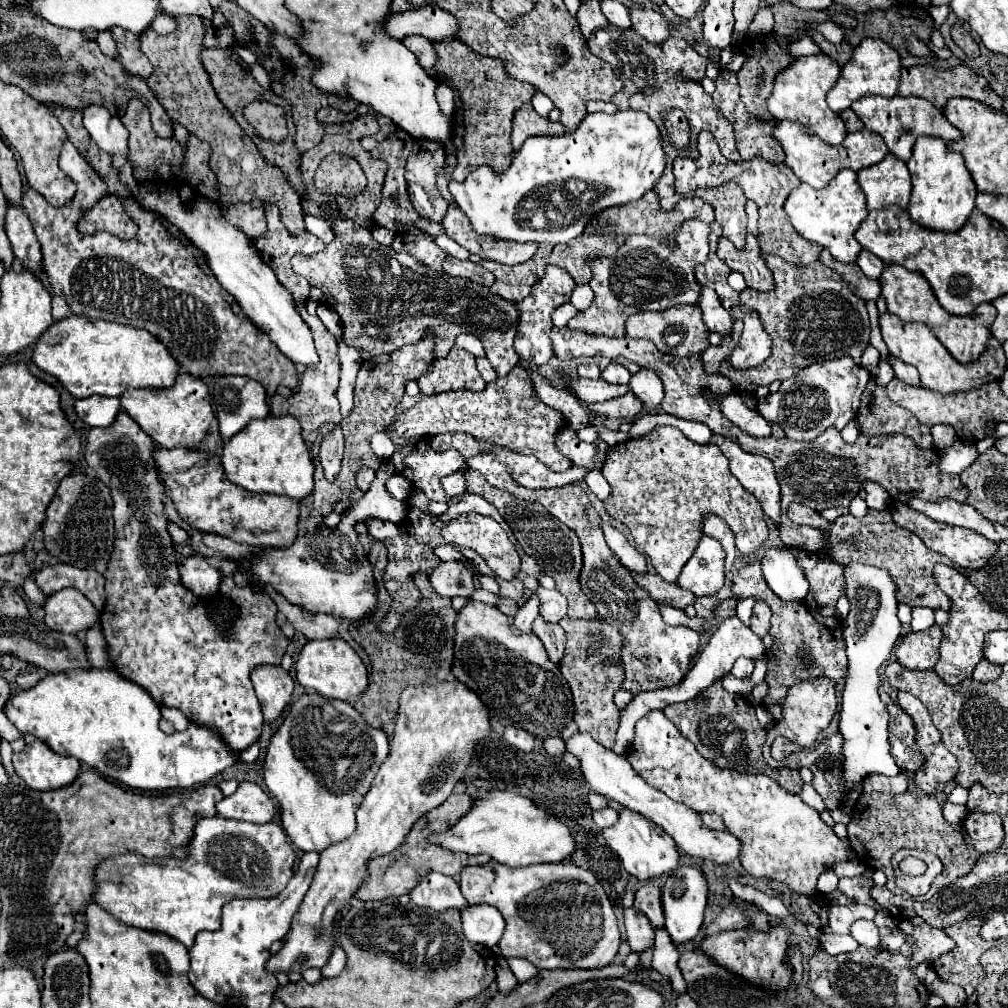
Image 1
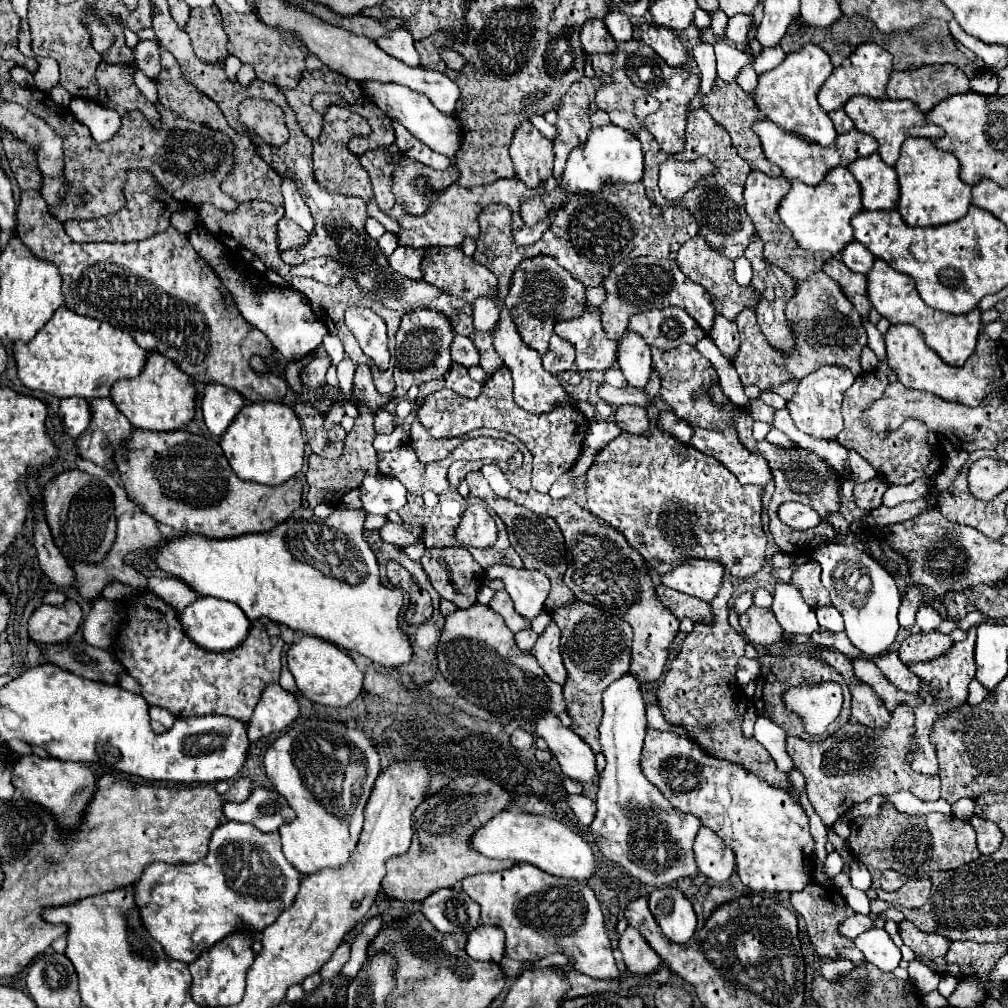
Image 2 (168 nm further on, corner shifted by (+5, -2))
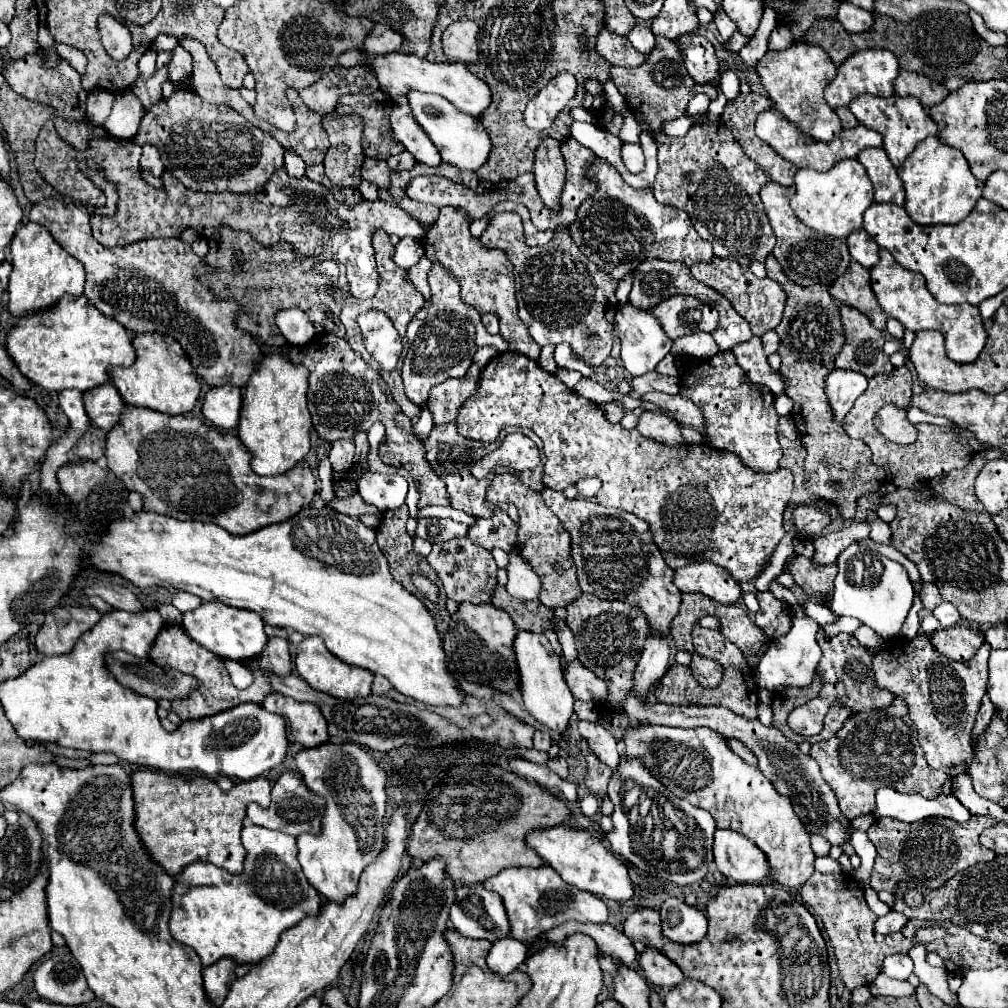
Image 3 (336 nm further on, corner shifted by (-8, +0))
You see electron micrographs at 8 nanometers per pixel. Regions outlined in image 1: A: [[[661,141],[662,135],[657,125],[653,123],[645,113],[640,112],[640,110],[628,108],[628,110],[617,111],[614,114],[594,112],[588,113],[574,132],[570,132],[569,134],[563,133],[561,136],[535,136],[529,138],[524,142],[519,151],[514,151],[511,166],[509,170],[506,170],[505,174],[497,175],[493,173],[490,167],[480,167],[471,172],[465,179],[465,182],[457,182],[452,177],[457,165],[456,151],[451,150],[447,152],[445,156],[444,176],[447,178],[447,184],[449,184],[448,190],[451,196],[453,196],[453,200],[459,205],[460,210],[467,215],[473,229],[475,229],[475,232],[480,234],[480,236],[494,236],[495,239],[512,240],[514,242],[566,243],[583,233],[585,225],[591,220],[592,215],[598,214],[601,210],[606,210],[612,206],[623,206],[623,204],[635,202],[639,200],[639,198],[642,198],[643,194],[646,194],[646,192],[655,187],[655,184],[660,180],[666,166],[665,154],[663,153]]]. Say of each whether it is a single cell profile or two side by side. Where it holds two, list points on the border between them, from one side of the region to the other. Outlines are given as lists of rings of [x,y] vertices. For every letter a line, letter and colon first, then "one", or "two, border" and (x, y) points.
A: one

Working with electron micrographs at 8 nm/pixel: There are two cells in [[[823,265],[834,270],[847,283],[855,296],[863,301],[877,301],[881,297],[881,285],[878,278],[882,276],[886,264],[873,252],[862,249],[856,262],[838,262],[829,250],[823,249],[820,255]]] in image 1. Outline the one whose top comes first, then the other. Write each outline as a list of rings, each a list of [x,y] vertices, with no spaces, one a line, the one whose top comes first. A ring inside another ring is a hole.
[[[826,249],[822,250],[820,261],[823,265],[834,270],[836,274],[839,274],[841,279],[847,283],[849,289],[854,292],[855,296],[862,298],[863,301],[877,301],[881,297],[879,280],[869,278],[866,274],[863,274],[856,262],[838,262]]]
[[[862,249],[861,252],[859,252],[856,264],[859,265],[859,269],[863,274],[874,279],[882,276],[883,269],[885,269],[886,266],[881,258],[866,249]]]

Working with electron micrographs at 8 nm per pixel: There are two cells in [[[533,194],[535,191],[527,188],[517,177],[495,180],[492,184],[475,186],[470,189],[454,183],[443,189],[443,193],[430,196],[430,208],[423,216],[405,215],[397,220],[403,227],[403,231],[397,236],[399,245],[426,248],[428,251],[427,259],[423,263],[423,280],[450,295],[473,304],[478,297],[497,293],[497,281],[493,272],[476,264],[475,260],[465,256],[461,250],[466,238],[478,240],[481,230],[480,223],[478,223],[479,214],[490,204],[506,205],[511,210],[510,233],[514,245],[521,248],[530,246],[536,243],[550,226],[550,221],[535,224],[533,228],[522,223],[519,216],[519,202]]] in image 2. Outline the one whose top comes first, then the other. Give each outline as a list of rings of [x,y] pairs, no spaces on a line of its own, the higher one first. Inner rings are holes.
[[[517,177],[510,179],[495,180],[494,183],[475,186],[470,189],[454,183],[443,189],[443,193],[432,194],[430,196],[431,205],[423,216],[405,215],[398,219],[398,223],[403,227],[403,231],[397,236],[399,245],[411,246],[413,248],[441,247],[441,248],[463,248],[466,238],[478,240],[480,236],[480,223],[478,216],[490,204],[503,204],[511,210],[511,238],[514,245],[521,248],[530,246],[537,242],[548,230],[550,221],[535,224],[533,228],[525,226],[519,216],[519,202],[525,197],[535,194],[533,189],[529,189]]]
[[[430,247],[427,251],[427,259],[423,263],[423,280],[450,295],[467,300],[471,304],[478,297],[497,293],[497,281],[493,272],[476,264],[475,260],[465,256],[463,250],[458,248]]]

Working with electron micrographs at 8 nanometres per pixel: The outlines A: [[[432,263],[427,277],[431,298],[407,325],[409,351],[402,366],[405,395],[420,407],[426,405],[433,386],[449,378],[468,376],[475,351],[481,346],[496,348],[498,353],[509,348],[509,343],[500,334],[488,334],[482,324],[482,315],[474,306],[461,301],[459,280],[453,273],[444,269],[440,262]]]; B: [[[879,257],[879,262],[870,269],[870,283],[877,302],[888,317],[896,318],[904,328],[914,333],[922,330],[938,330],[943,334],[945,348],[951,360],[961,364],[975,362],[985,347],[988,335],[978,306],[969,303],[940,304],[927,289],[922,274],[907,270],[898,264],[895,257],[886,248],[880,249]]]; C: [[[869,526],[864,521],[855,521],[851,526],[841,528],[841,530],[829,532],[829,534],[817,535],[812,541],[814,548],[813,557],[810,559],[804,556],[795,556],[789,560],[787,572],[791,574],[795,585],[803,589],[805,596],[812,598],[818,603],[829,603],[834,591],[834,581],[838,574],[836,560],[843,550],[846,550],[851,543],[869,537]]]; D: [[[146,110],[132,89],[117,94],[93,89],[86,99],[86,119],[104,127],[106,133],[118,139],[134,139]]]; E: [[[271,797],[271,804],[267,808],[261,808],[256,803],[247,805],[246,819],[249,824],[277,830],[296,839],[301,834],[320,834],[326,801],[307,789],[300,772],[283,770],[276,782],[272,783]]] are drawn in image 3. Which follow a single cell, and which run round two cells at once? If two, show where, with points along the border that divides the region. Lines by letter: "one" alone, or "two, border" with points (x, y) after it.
A: one
B: one
C: two, border (810, 558), (813, 562), (821, 565), (835, 564)
D: two, border (114, 95), (112, 106), (102, 125)
E: one

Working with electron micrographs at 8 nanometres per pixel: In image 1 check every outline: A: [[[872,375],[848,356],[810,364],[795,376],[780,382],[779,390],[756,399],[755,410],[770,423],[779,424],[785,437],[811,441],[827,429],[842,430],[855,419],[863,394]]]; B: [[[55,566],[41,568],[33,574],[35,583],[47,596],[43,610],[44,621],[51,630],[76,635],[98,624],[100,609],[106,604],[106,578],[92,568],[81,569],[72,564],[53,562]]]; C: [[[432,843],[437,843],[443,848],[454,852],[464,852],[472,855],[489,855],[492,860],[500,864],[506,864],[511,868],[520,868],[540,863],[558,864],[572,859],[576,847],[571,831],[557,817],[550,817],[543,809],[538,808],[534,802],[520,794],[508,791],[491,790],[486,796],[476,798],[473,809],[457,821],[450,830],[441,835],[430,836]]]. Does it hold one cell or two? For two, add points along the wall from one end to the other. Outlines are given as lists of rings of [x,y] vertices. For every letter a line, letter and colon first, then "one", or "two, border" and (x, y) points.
A: one
B: two, border (47, 597), (63, 587), (74, 587), (99, 609)
C: one

